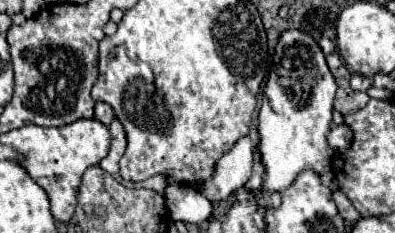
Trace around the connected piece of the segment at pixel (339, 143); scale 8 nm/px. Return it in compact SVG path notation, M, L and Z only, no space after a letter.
M344 123L344 125L336 125L330 129L328 133L328 145L338 151L338 153L344 153L350 145L352 145L352 131L350 127Z

